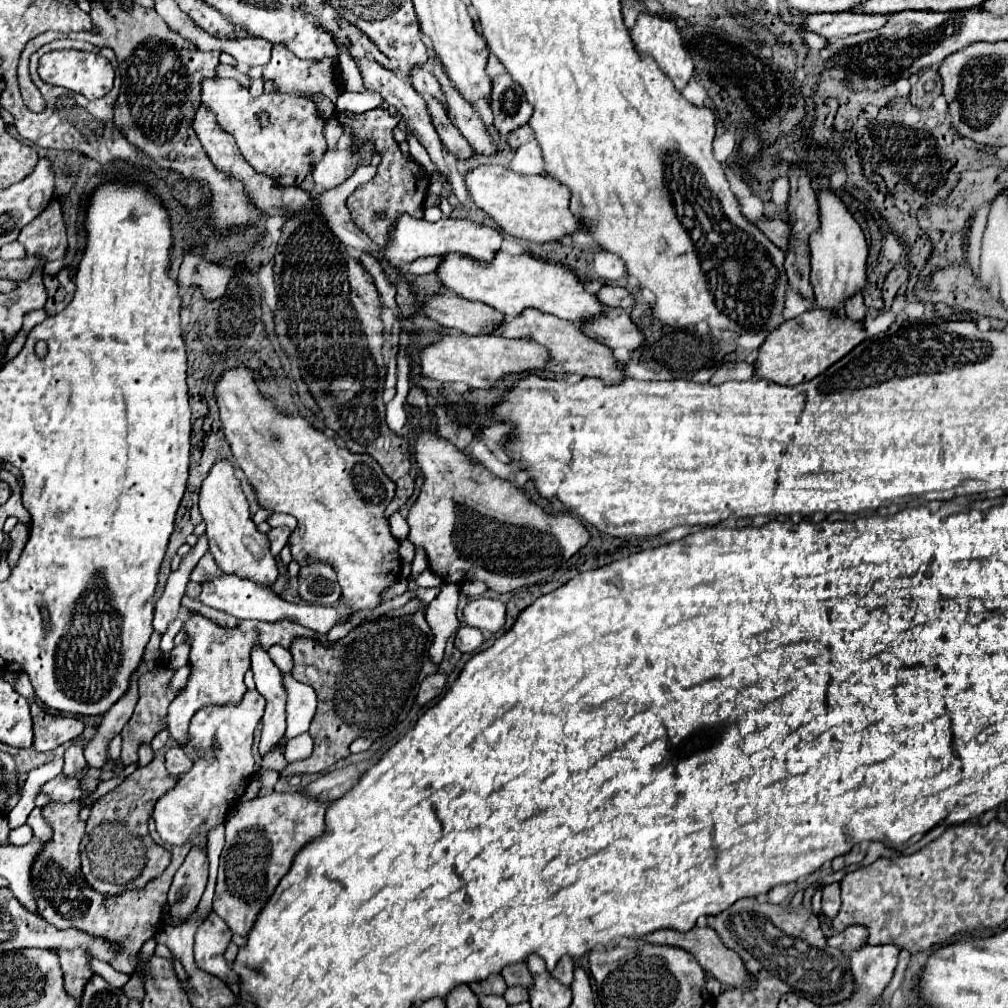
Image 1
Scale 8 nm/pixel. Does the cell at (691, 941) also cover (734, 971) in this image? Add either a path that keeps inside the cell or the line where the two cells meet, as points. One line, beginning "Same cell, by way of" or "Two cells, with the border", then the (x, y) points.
Same cell, by way of (715, 955)

